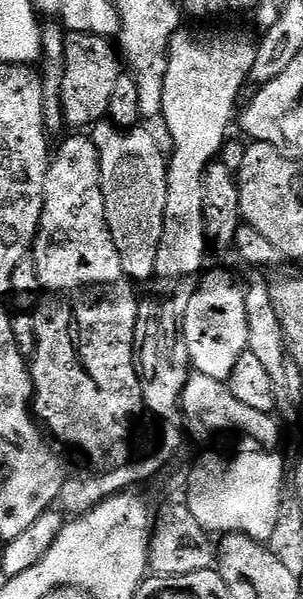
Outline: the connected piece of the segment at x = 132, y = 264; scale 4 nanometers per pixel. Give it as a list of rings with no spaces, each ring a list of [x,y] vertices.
[[[105,120],[91,127],[90,137],[100,153],[100,183],[102,200],[106,204],[106,224],[118,248],[122,268],[133,283],[139,284],[153,277],[155,261],[158,255],[158,244],[162,235],[163,209],[166,205],[167,168],[166,154],[160,151],[156,138],[148,130],[141,128],[120,129]]]

